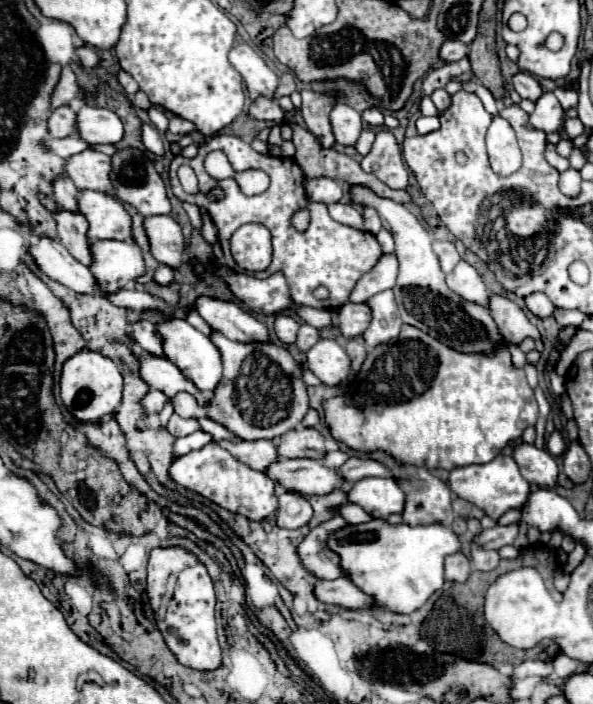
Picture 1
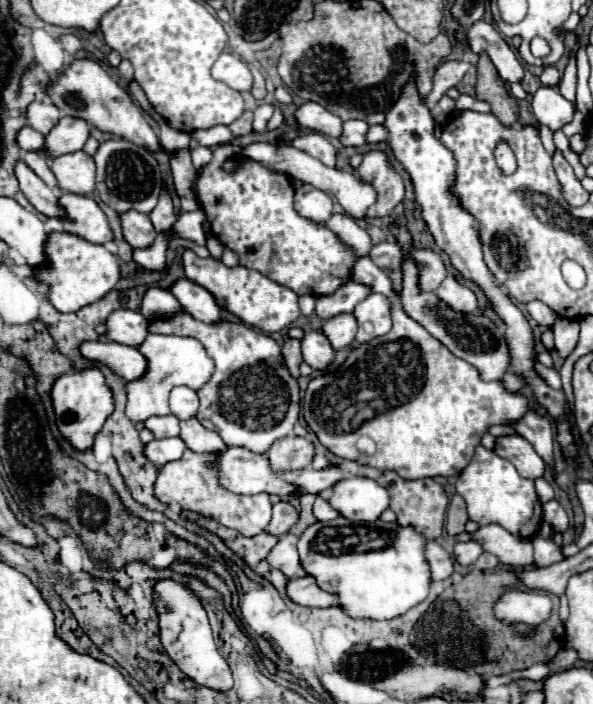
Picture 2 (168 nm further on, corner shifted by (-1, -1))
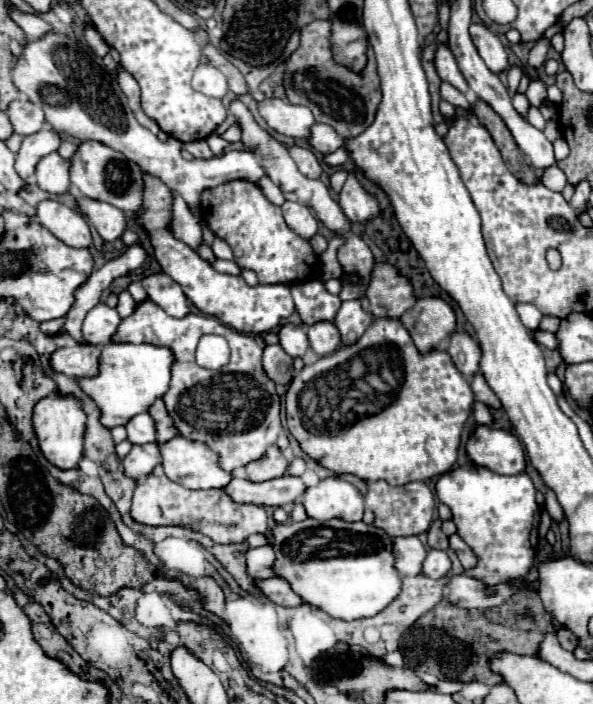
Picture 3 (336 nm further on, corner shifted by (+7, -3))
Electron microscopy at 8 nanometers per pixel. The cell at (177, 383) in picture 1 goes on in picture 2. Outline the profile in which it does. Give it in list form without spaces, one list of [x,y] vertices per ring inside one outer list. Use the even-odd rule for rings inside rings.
[[[104,339],[82,343],[80,355],[98,365],[106,365],[108,369],[112,369],[116,377],[122,377],[126,381],[134,381],[142,377],[146,371],[146,359],[140,355],[136,347],[108,343]]]

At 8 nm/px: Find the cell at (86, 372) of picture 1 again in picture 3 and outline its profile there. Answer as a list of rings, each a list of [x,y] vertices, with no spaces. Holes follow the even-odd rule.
[[[54,393],[50,397],[40,399],[34,407],[34,429],[38,435],[40,449],[50,463],[54,463],[60,469],[70,469],[78,465],[82,457],[82,449],[84,449],[86,413],[76,397]]]

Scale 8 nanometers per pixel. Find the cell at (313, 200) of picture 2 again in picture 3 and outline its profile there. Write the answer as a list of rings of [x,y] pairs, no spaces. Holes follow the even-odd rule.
[[[284,201],[282,211],[284,211],[284,219],[288,227],[300,237],[312,239],[318,233],[318,219],[310,207],[296,201]]]

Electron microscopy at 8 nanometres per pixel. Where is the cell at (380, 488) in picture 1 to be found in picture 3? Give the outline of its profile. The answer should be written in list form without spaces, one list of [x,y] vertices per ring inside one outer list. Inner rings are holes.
[[[328,477],[328,479],[322,479],[316,487],[306,489],[304,507],[306,507],[308,517],[312,519],[326,521],[326,519],[338,517],[344,521],[360,521],[364,515],[364,495],[352,483],[344,481],[342,477]]]

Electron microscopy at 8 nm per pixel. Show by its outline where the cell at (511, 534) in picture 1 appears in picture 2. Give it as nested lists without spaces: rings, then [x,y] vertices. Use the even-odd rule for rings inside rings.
[[[468,541],[468,543],[456,543],[454,545],[454,561],[460,565],[472,565],[480,555],[482,555],[482,547],[476,541]]]

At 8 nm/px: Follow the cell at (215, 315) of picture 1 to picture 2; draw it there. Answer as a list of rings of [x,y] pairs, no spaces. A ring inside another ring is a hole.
[[[178,279],[172,283],[172,287],[168,291],[178,299],[182,309],[188,315],[192,315],[194,319],[204,321],[204,323],[216,323],[222,319],[218,303],[214,301],[212,293],[206,291],[204,287],[192,283],[188,279]]]

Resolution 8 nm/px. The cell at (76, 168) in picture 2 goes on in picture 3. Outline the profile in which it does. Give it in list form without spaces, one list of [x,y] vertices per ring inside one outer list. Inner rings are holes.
[[[58,153],[42,157],[36,167],[38,187],[48,193],[66,193],[70,189],[70,161]]]

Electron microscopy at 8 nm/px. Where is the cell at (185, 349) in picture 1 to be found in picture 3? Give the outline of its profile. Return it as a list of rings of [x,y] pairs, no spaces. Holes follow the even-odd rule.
[[[112,343],[102,345],[100,349],[104,365],[100,365],[98,377],[80,379],[80,387],[100,405],[102,421],[104,425],[108,425],[108,429],[112,429],[116,425],[126,425],[132,417],[148,411],[148,407],[152,407],[156,399],[164,397],[170,387],[172,365],[176,359],[168,347],[150,343]]]

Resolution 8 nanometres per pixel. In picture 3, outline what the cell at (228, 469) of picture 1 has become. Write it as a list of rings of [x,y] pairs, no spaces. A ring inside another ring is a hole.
[[[156,465],[148,477],[142,477],[138,481],[130,513],[136,521],[144,525],[188,525],[194,531],[208,535],[214,543],[244,543],[252,533],[268,531],[268,517],[262,505],[236,503],[230,495],[222,493],[220,489],[184,489],[182,485],[176,485],[166,477],[162,465]]]

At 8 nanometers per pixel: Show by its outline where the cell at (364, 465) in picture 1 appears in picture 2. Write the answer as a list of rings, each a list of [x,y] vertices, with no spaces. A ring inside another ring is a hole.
[[[330,465],[324,471],[316,469],[302,469],[296,473],[296,483],[300,483],[300,495],[314,493],[328,500],[332,496],[332,485],[342,479],[342,473],[338,467]]]

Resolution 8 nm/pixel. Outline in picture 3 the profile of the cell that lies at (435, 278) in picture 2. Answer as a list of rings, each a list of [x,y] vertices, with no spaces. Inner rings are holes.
[[[376,263],[366,289],[370,311],[374,317],[400,317],[416,303],[416,293],[410,277],[402,275],[392,263]]]

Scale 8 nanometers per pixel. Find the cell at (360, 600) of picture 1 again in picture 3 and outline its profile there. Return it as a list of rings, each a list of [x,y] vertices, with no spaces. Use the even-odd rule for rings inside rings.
[[[272,577],[272,579],[264,579],[264,581],[256,581],[256,585],[276,605],[298,607],[298,605],[304,603],[304,599],[298,593],[294,593],[294,589],[282,577]]]

